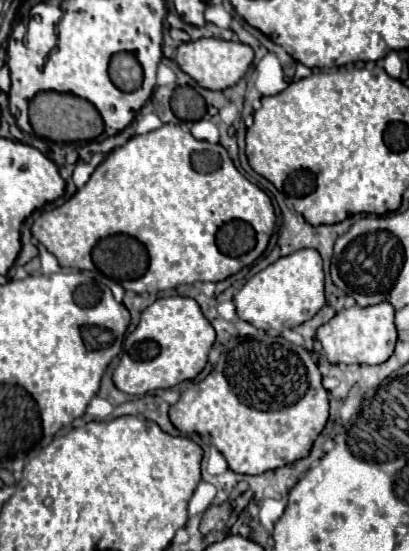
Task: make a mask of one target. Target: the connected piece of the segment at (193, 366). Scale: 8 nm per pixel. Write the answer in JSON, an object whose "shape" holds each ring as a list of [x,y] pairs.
{"shape":[[[186,296],[158,298],[142,312],[136,330],[126,336],[120,364],[114,370],[114,384],[126,394],[142,396],[152,390],[172,388],[184,380],[192,380],[206,366],[214,340],[216,332],[196,300]]]}

